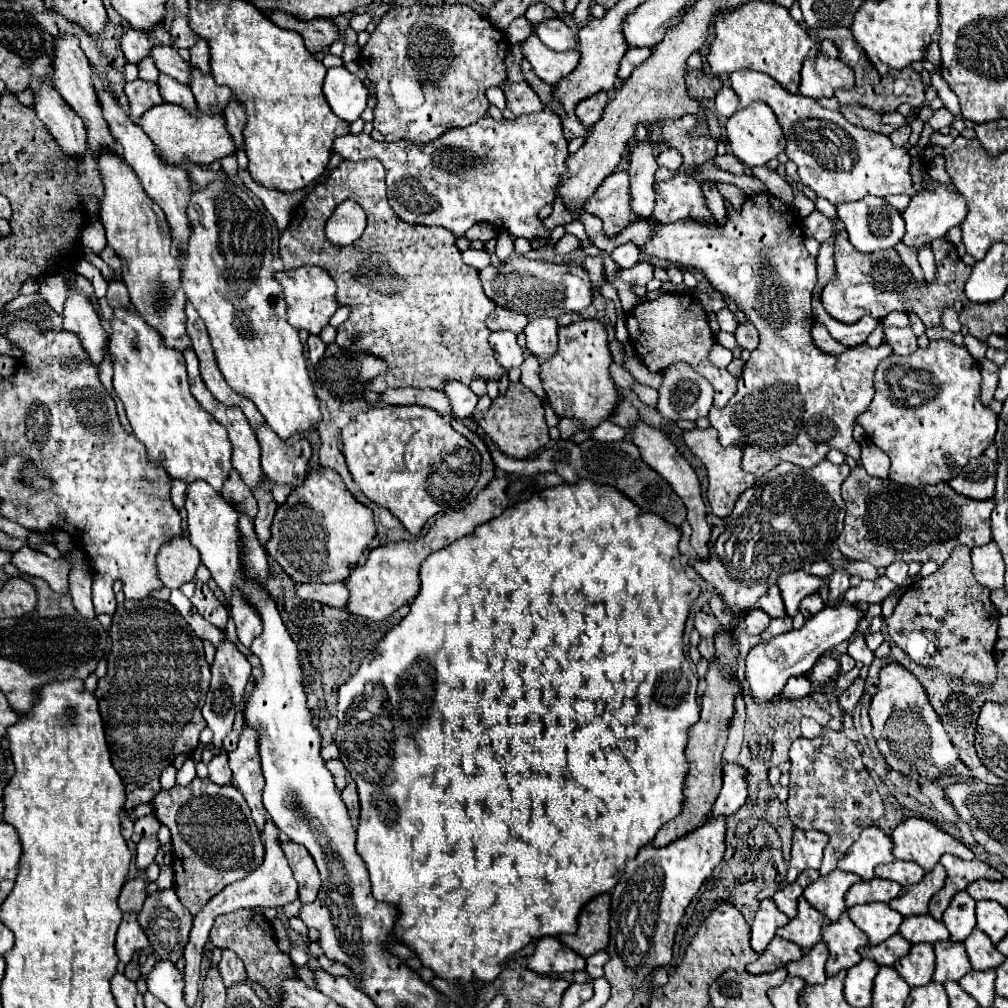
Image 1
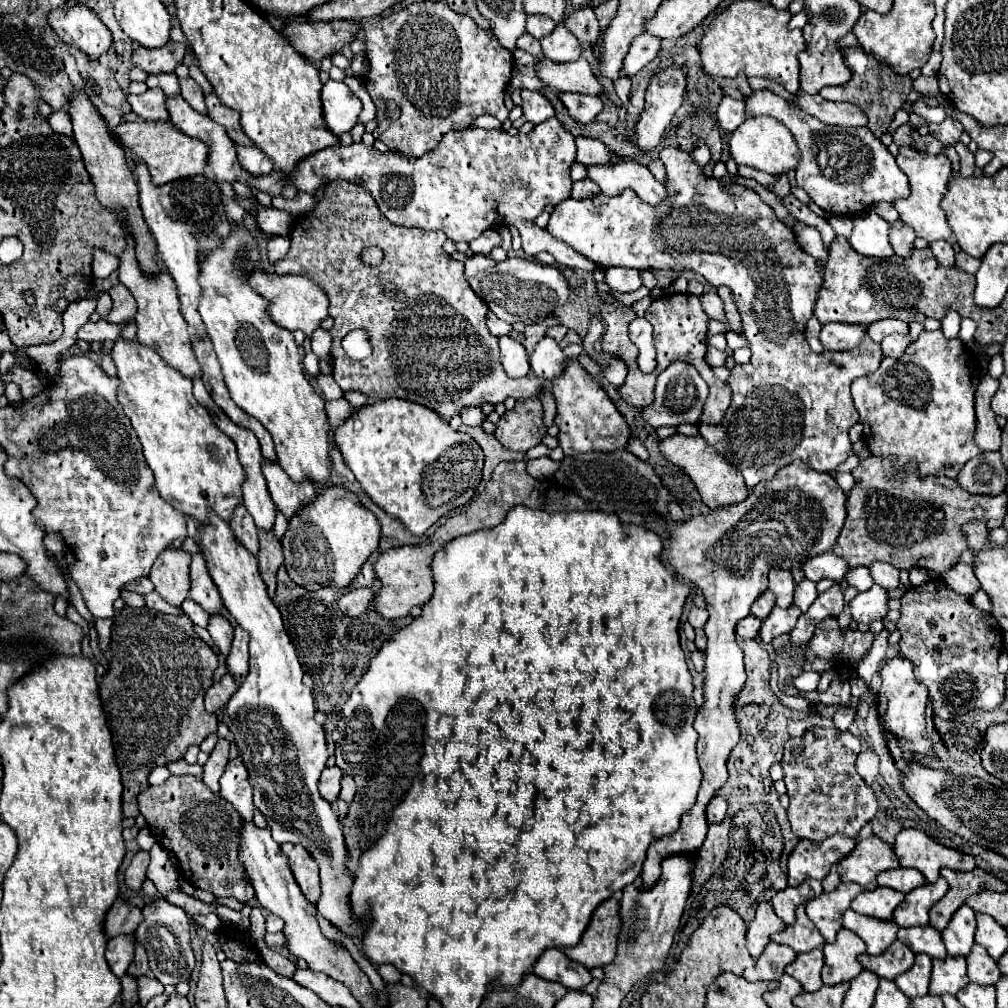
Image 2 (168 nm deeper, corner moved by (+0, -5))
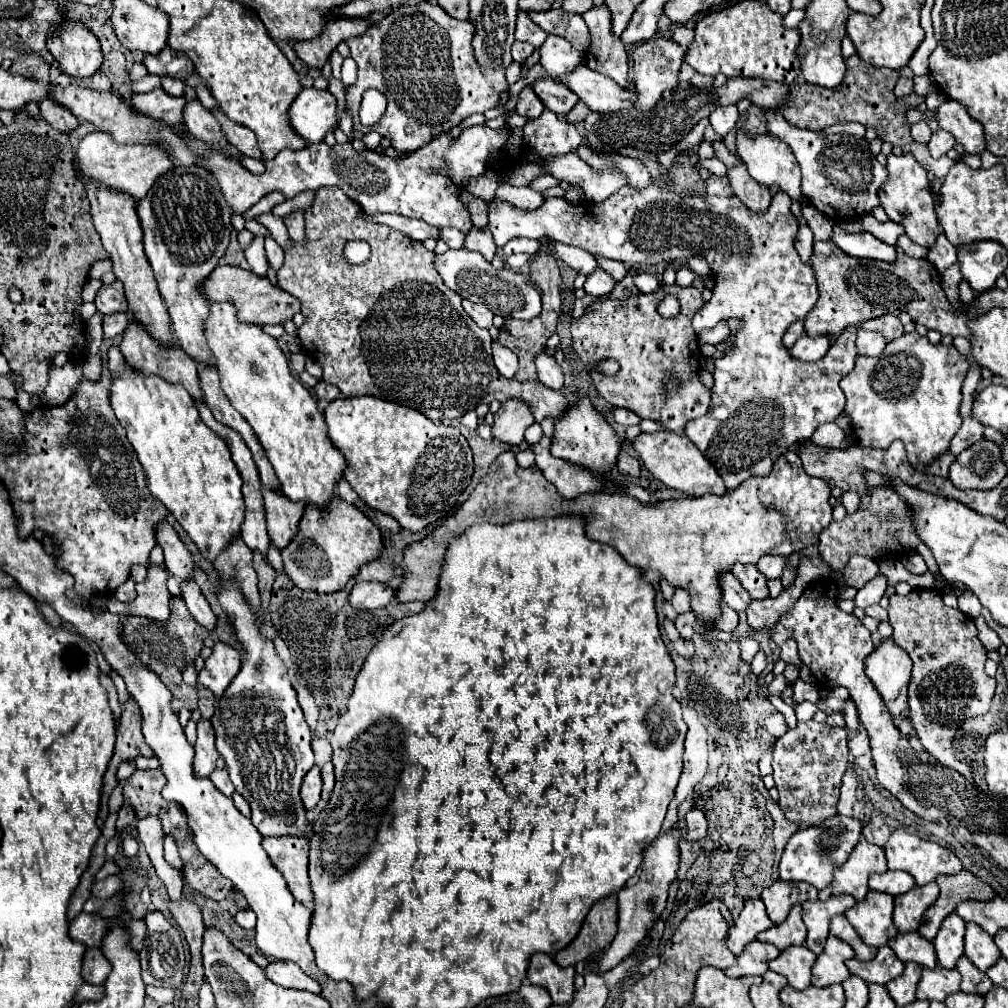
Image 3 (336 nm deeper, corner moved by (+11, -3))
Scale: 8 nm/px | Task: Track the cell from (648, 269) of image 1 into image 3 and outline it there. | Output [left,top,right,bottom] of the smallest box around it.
[585,267,617,297]

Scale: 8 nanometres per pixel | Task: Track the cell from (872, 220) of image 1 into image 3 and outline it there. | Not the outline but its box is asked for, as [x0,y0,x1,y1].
[831,225,897,263]

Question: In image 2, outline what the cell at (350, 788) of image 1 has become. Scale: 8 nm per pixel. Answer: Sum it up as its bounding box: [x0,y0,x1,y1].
[336,775,356,819]

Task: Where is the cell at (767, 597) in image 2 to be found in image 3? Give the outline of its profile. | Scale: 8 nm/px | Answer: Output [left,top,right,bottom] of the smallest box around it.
[721,573,751,613]

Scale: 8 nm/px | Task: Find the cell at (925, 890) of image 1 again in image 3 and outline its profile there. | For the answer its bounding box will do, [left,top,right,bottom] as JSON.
[893,881,939,933]

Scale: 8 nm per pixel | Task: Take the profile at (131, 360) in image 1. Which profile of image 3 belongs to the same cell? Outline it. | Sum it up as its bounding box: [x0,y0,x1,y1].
[111,369,245,561]

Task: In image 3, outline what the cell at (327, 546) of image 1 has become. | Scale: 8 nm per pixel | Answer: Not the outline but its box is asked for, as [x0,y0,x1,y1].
[281,499,383,593]

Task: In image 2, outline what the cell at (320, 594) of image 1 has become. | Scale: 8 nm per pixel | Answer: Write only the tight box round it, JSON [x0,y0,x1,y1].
[338,589,374,615]

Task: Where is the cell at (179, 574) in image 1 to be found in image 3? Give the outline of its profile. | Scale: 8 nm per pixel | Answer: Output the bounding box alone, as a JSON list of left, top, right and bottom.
[107,565,169,621]

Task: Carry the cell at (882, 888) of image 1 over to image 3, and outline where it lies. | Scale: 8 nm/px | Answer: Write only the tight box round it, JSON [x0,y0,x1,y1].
[845,891,897,947]

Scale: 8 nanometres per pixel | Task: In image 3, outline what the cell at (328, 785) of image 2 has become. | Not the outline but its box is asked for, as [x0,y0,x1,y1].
[301,767,321,809]

